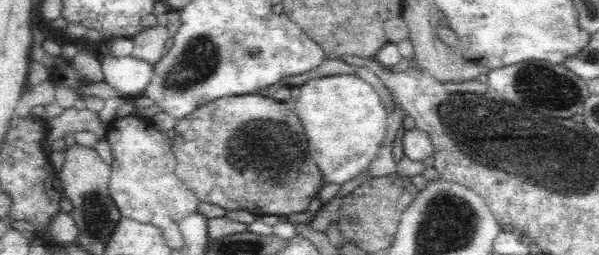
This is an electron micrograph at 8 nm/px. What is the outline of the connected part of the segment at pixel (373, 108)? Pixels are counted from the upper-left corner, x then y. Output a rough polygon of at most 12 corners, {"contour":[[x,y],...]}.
{"contour":[[358,75],[308,80],[292,101],[325,184],[376,158],[381,96]]}

